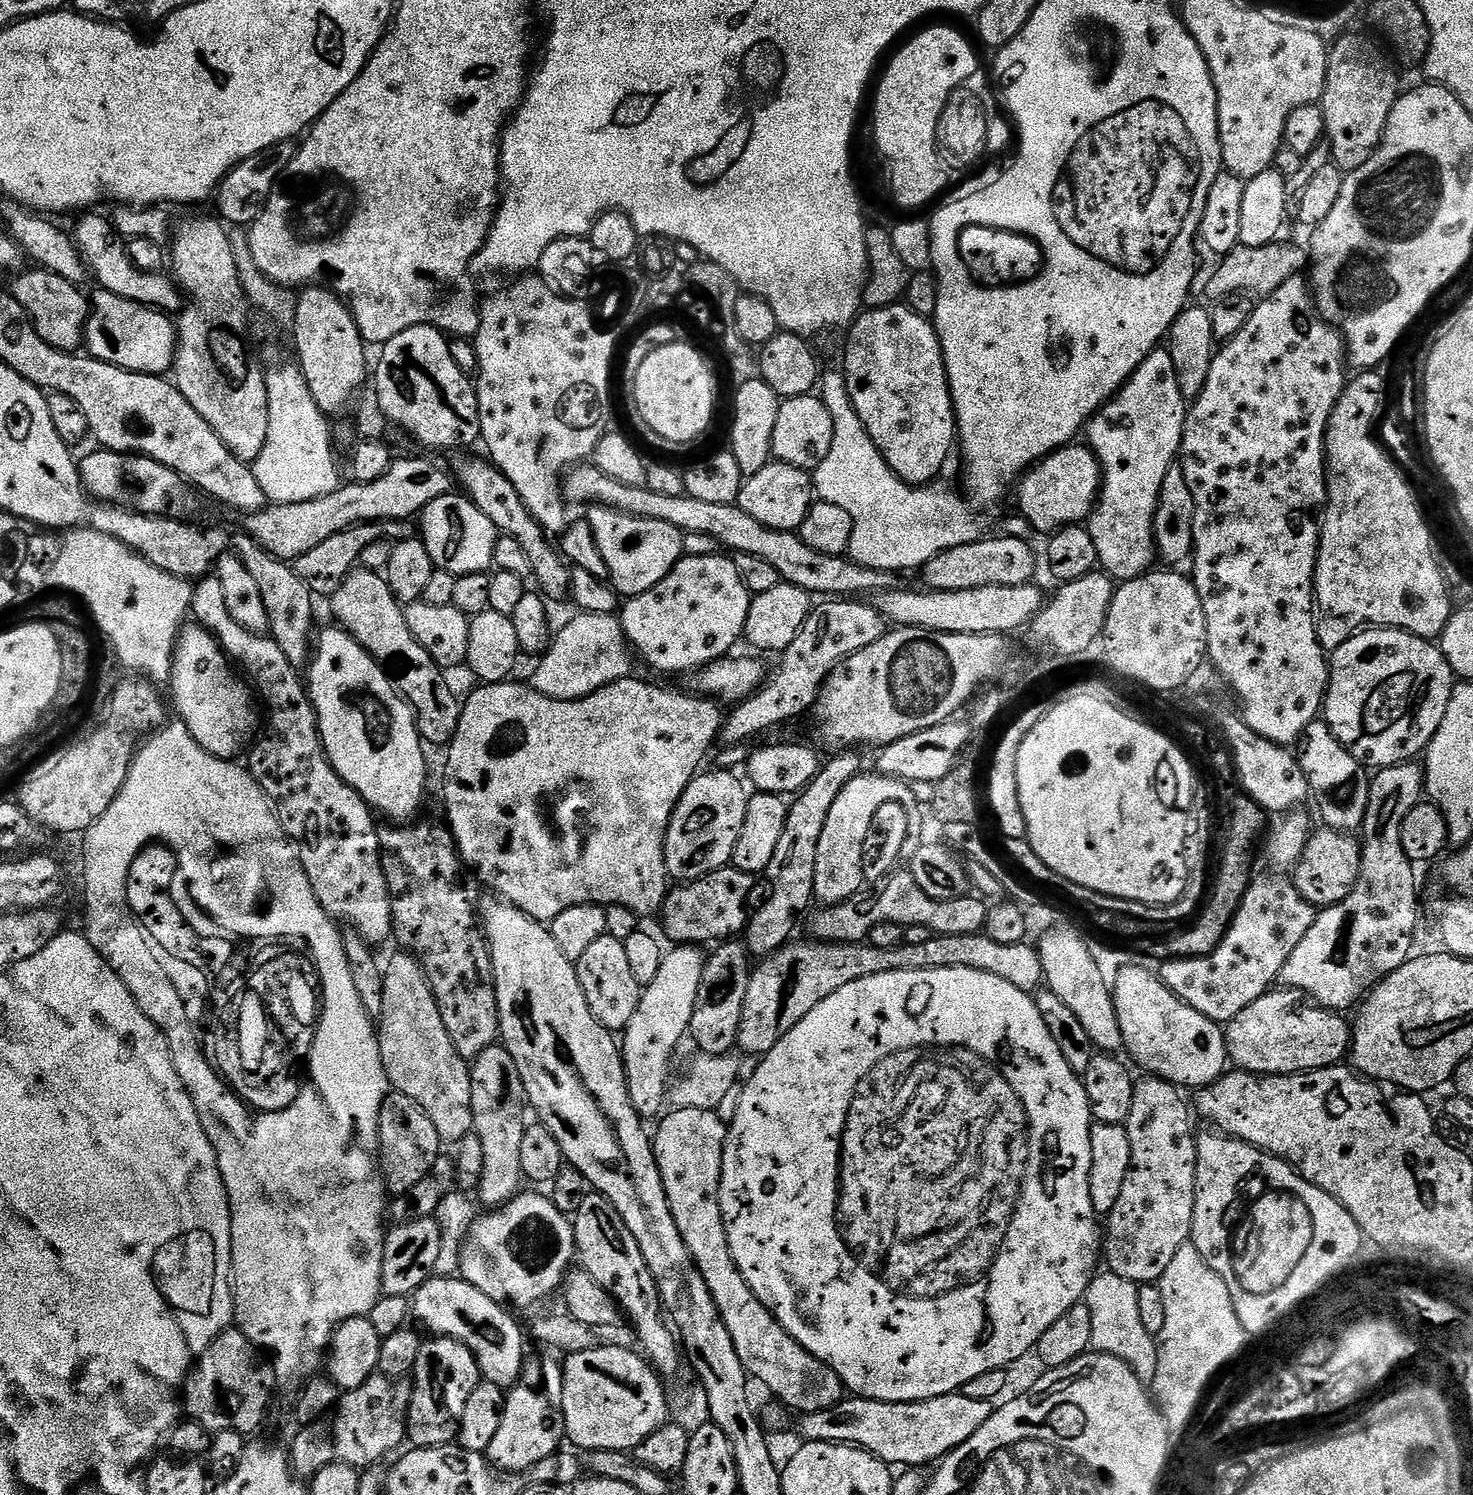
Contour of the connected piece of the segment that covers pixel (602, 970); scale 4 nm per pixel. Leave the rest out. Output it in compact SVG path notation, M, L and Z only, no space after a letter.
M603 936L586 950L580 960L575 961L578 982L582 986L582 994L586 994L586 1006L590 1006L590 1014L603 1028L613 1034L623 1033L624 1027L634 1018L634 1010L638 1010L638 1002L642 995L642 985L634 979L626 958L626 946L623 940L613 936Z

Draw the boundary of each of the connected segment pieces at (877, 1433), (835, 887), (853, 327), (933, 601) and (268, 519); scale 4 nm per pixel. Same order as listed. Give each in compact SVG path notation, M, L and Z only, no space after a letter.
M963 1394L939 1396L929 1400L919 1400L913 1404L881 1404L879 1400L863 1398L845 1398L835 1408L827 1408L824 1412L810 1412L803 1417L798 1432L808 1442L830 1442L831 1444L850 1444L857 1448L865 1448L879 1460L889 1466L924 1466L931 1460L940 1462L962 1442L966 1442L992 1417L993 1401L970 1398Z
M861 772L843 787L834 805L830 808L826 827L818 840L817 857L815 858L815 897L831 906L838 906L852 899L861 888L865 887L862 868L862 850L864 840L878 809L884 804L896 802L903 806L908 814L909 824L918 828L924 822L915 789L903 780L892 776L883 776L877 772Z
M897 302L891 304L888 308L874 308L861 311L856 319L852 321L846 335L848 335L848 345L844 348L842 371L844 381L848 384L848 393L852 399L852 405L858 414L858 418L862 418L864 429L870 434L874 446L878 446L878 450L882 454L882 458L890 466L890 470L894 470L894 474L898 474L898 478L902 478L902 482L917 486L933 483L937 479L936 475L943 470L944 463L947 462L952 448L954 452L958 444L958 425L956 422L956 411L952 405L952 391L948 385L948 375L944 365L942 346L940 345L940 339L936 333L933 321L929 317L920 316L918 313L913 312L911 308L903 303Z
M1029 582L1022 586L978 586L974 590L949 592L907 592L903 586L897 586L875 593L874 607L889 625L902 628L921 628L946 634L1013 634L1019 628L1027 629L1045 606L1046 596L1034 585Z
M408 456L405 460L393 459L386 474L378 482L341 483L330 494L314 498L310 502L293 504L269 503L258 512L247 517L243 531L252 536L274 558L285 562L294 562L302 554L314 550L314 546L334 538L342 530L355 524L378 524L389 520L411 521L424 511L425 506L434 502L434 498L449 495L454 488L454 476L440 460L431 460L428 456Z

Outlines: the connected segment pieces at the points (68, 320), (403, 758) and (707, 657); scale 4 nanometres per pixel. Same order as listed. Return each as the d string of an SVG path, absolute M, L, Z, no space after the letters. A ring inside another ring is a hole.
M43 270L32 271L36 272L21 271L15 277L17 280L10 284L12 296L22 302L22 310L26 310L38 338L63 352L76 352L84 343L84 325L90 311L89 297L83 296L77 285L58 274Z
M339 626L331 627L321 632L319 629L314 651L306 665L306 691L316 712L316 727L320 729L328 763L381 817L389 816L392 822L415 821L421 815L420 807L428 792L426 745L416 728L416 714L401 696L384 665L379 664L349 632Z
M724 554L684 556L676 563L674 570L670 570L670 574L658 582L658 586L646 590L646 594L627 597L619 609L618 617L627 643L640 651L641 658L650 667L660 672L692 674L716 660L725 659L731 653L728 651L736 643L741 643L752 598L753 593L749 592L738 574L735 559Z

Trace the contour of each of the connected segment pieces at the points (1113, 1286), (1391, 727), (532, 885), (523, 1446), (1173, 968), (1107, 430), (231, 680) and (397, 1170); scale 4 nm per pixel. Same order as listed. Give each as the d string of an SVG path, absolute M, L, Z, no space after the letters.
M1111 1272L1101 1274L1093 1277L1084 1299L1084 1305L1092 1316L1091 1347L1108 1358L1144 1356L1147 1352L1149 1355L1154 1348L1154 1336L1140 1317L1139 1287Z
M1369 626L1331 653L1322 716L1338 742L1342 742L1365 769L1392 768L1396 764L1415 761L1427 749L1438 726L1442 726L1453 687L1454 673L1450 662L1446 662L1442 650L1433 641L1403 632L1401 628Z
M625 678L614 681L613 684L606 685L602 689L598 689L594 693L590 693L580 700L560 701L554 698L547 697L533 686L524 684L512 684L513 682L505 682L502 684L485 684L481 683L480 688L476 688L469 694L468 700L463 701L460 710L460 721L458 722L458 730L454 734L452 743L447 745L446 752L448 752L448 769L444 772L444 808L448 811L446 823L452 830L452 838L456 842L456 850L460 854L461 861L465 865L468 864L474 871L480 875L480 880L485 884L489 893L495 894L508 901L509 904L514 905L515 908L524 912L524 915L529 916L531 920L539 922L551 922L558 918L563 911L570 910L574 906L582 906L583 904L599 904L601 906L615 906L620 910L627 910L637 917L652 916L661 911L664 907L664 900L668 897L670 891L670 877L667 868L664 867L664 839L668 833L668 824L672 821L672 815L676 809L676 804L682 798L682 794L690 786L690 782L696 779L698 773L701 771L700 763L704 760L704 755L712 748L712 743L717 743L718 737L724 727L726 719L725 713L720 713L721 705L715 701L701 698L696 694L689 694L687 691L675 692L672 688L659 688L656 684L647 684L644 680L632 680L633 678Z
M544 1356L541 1360L529 1359L525 1363L520 1381L507 1393L502 1426L498 1426L498 1434L494 1434L494 1442L490 1442L486 1453L487 1459L501 1473L527 1473L538 1462L561 1451L566 1440L562 1414L563 1386L564 1369L559 1359L556 1361Z
M1268 876L1265 880L1253 879L1248 888L1246 898L1226 934L1226 938L1218 946L1218 950L1210 956L1203 956L1194 960L1166 960L1159 965L1160 980L1174 993L1186 1006L1198 1010L1198 1014L1206 1014L1221 1026L1227 1026L1250 1002L1262 998L1280 979L1280 965L1284 964L1294 954L1294 946L1306 938L1306 930L1314 926L1317 909L1312 907L1302 894L1298 894L1295 883L1291 879L1283 880L1280 876Z
M1161 346L1144 359L1142 366L1119 392L1092 417L1086 424L1087 447L1095 452L1100 460L1102 487L1092 509L1092 515L1086 521L1090 538L1094 538L1094 550L1099 567L1113 581L1123 582L1144 575L1158 560L1155 542L1155 512L1159 506L1159 492L1163 478L1172 464L1177 463L1180 455L1180 443L1184 437L1184 417L1186 401L1176 381L1174 362L1167 347Z
M195 622L181 627L180 636L176 639L176 652L172 655L171 684L172 704L176 707L177 714L180 715L177 716L179 723L184 724L186 730L190 730L194 742L198 742L202 750L223 760L235 761L251 749L262 724L262 716L258 711L253 689L234 671L233 665L224 655L217 640Z
M392 1092L382 1102L380 1111L380 1151L378 1163L384 1177L384 1187L393 1197L404 1198L432 1173L432 1167L441 1159L442 1141L434 1122L406 1094Z

